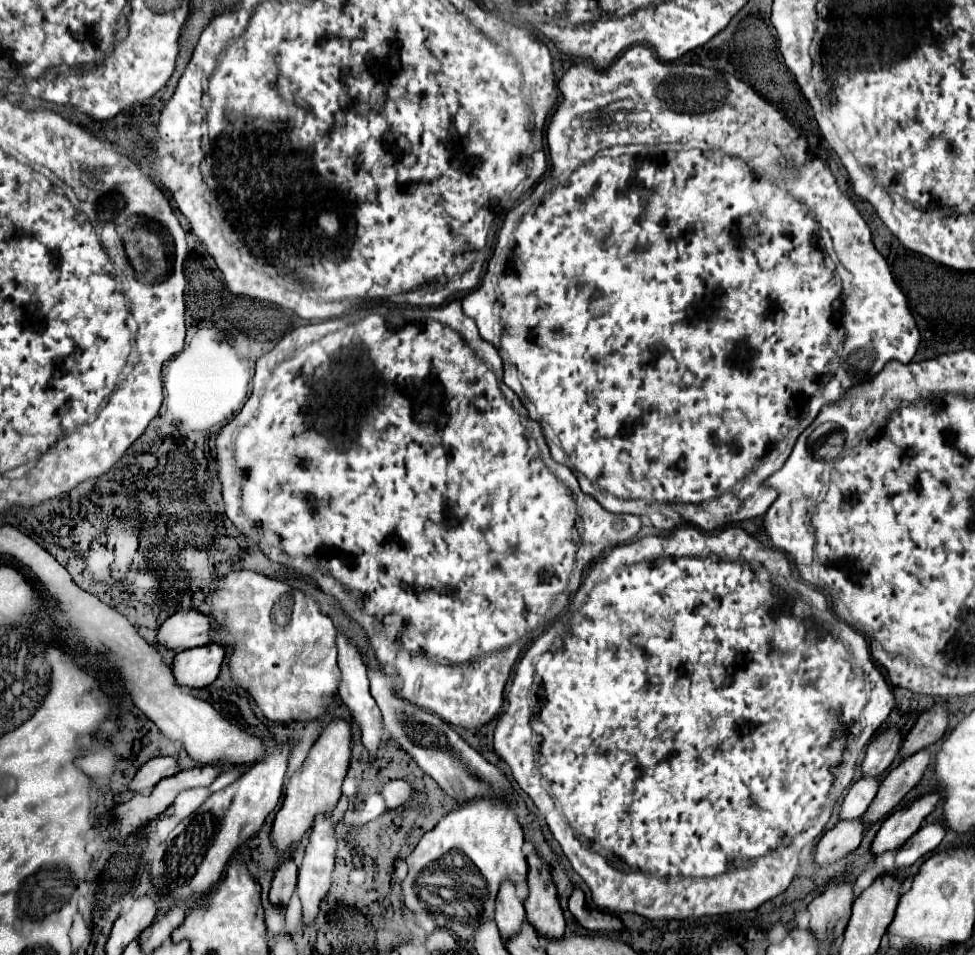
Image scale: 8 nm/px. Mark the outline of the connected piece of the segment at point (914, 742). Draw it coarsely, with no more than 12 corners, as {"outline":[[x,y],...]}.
{"outline":[[947,709],[925,711],[903,739],[899,757],[915,755],[943,737]]}

